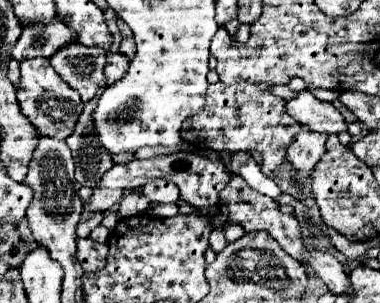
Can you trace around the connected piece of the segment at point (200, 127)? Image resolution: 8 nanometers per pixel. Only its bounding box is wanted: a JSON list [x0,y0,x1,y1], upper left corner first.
[183,83,301,177]

